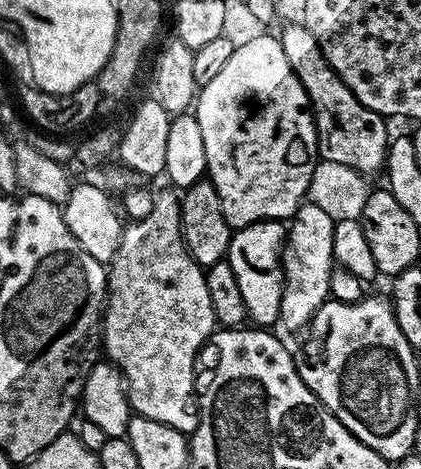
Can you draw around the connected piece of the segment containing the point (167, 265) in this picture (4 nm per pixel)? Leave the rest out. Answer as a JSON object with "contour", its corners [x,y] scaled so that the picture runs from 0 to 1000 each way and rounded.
{"contour":[[[413,409],[378,412],[354,458],[314,469],[295,486],[278,544],[254,574],[254,631],[240,678],[240,744],[252,768],[283,785],[302,814],[302,846],[314,874],[344,893],[373,893],[420,919],[456,925],[473,900],[473,857],[454,836],[463,829],[463,759],[489,738],[515,687],[487,612],[485,567],[454,550],[435,516],[425,465],[428,422]]]}

